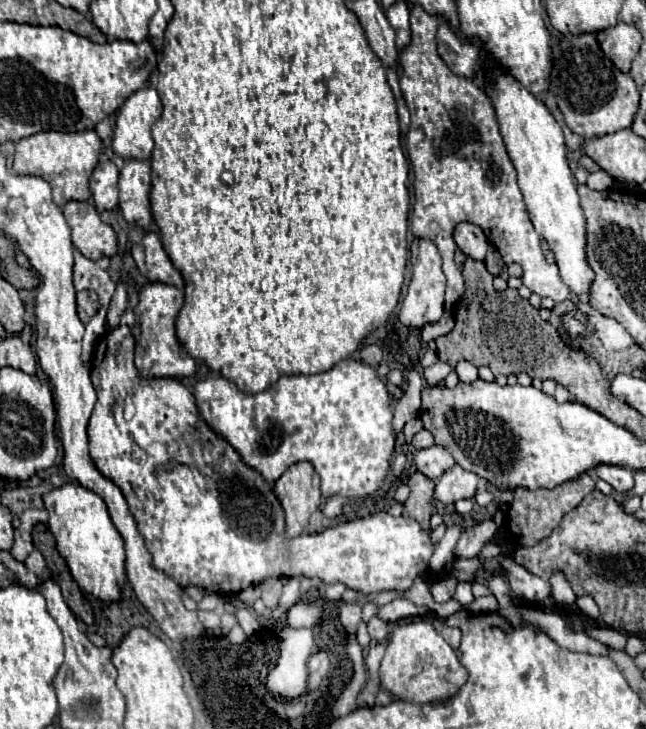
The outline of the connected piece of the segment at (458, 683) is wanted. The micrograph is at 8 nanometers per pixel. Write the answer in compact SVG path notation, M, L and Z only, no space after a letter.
M417 620L397 626L391 634L387 652L379 666L379 680L381 686L399 700L427 704L457 694L457 690L467 682L467 670L461 666L455 650L439 636L433 624Z

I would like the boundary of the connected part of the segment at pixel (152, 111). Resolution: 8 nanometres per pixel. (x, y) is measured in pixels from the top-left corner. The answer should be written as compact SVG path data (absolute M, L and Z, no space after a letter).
M153 86L131 94L117 114L113 150L121 158L149 160L153 150L151 126L161 116L161 100Z

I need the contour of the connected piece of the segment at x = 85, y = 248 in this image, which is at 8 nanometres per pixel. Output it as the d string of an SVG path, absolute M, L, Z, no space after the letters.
M67 202L63 206L63 216L71 228L73 246L83 256L99 260L117 254L117 234L99 218L99 212L91 202Z

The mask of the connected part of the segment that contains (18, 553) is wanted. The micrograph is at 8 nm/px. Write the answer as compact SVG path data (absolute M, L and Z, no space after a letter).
M17 534L17 536L15 536L15 544L13 544L13 548L11 548L11 556L13 556L15 560L23 562L31 550L33 550L33 546L27 544L27 542Z

